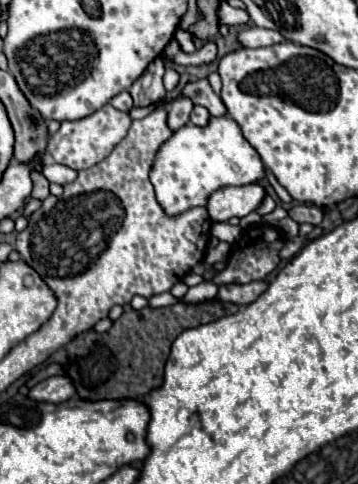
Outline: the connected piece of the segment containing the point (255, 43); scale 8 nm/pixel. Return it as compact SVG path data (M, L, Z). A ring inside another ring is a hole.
M247 28L239 34L239 42L247 48L259 48L259 46L271 46L283 42L285 36L279 30L267 30L267 28Z

